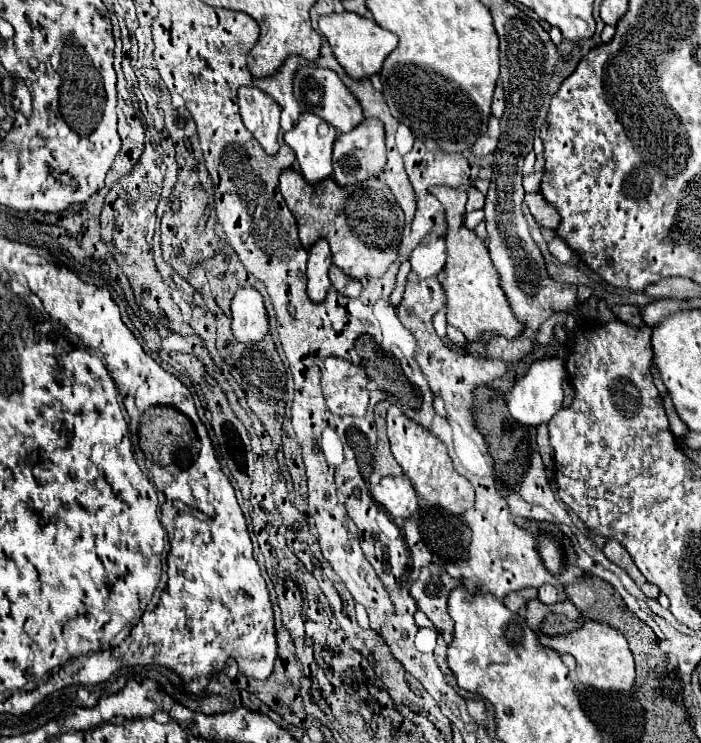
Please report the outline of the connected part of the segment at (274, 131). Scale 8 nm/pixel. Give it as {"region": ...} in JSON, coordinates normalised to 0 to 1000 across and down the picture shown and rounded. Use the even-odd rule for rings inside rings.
{"region":[[[344,116],[341,145],[352,175],[367,186],[367,191],[375,197],[375,202],[384,210],[392,210],[398,202],[398,194],[395,194],[398,153],[401,153],[398,140],[367,118]]]}

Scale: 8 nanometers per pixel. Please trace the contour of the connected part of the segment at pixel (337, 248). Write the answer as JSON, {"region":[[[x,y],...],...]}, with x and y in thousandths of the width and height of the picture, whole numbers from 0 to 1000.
{"region":[[[404,229],[398,256],[424,296],[429,331],[441,336],[455,320],[464,320],[472,331],[475,355],[495,371],[506,377],[544,374],[566,350],[578,296],[561,258],[541,240],[495,253],[484,253],[472,240],[444,250],[421,229]]]}

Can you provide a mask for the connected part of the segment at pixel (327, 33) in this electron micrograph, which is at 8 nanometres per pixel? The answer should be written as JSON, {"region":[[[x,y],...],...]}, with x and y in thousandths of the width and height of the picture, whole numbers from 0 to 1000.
{"region":[[[504,16],[458,22],[455,40],[472,59],[481,83],[492,92],[495,102],[501,102],[504,108],[521,108],[521,105],[529,105],[532,100],[541,100],[549,78],[566,65],[566,48],[561,43],[552,43],[532,27],[515,24]]]}

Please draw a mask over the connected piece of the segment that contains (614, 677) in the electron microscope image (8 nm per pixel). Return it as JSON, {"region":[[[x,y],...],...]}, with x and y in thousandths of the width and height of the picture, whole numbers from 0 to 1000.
{"region":[[[837,837],[832,845],[809,853],[809,856],[777,856],[769,853],[769,867],[777,864],[777,872],[786,872],[797,880],[815,880],[823,891],[823,913],[832,923],[846,923],[854,931],[889,931],[897,929],[906,918],[906,894],[903,880],[894,869],[892,856],[857,837]]]}

